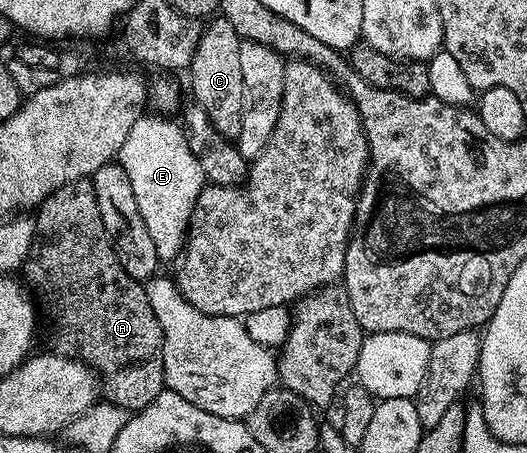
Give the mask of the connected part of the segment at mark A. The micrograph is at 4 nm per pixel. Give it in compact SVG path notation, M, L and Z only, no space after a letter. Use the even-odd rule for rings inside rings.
M92 180L59 187L36 210L35 239L24 273L24 284L49 308L58 335L99 374L99 389L108 404L136 411L161 393L165 388L163 327L151 311L144 284L131 279L119 263L99 215Z

